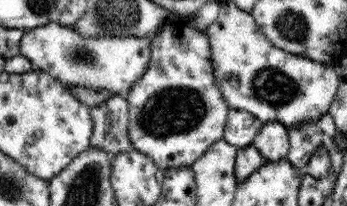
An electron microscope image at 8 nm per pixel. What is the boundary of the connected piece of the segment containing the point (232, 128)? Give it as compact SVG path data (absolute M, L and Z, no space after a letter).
M230 109L223 139L237 148L248 147L262 127L263 124L254 115Z

